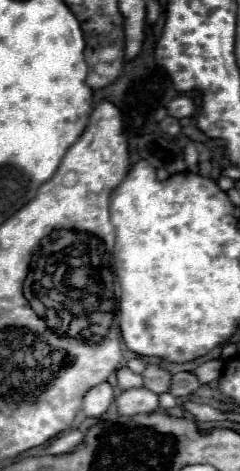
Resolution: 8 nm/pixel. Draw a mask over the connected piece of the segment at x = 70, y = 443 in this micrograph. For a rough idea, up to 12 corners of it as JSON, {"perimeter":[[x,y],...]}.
{"perimeter":[[80,429],[56,437],[44,453],[60,455],[72,451],[82,439]]}

